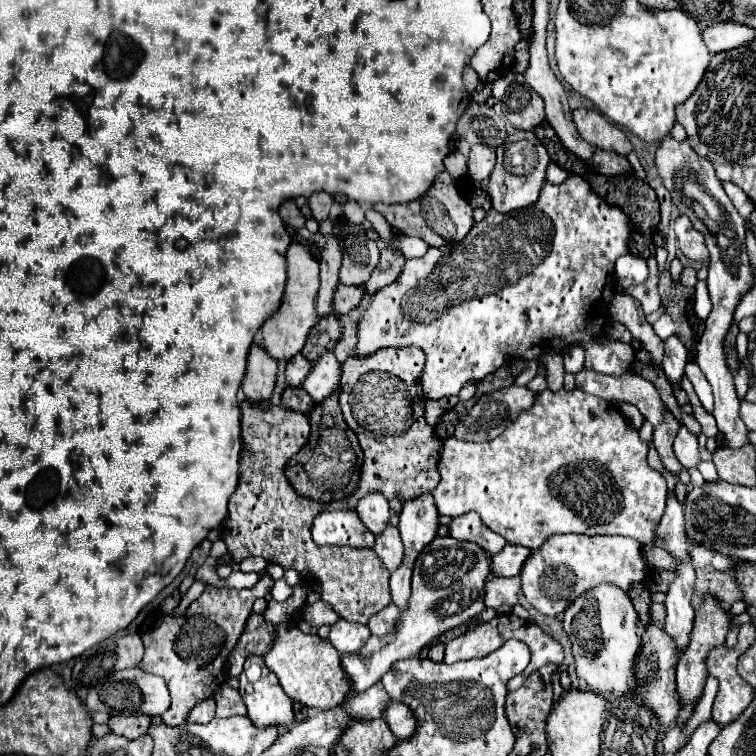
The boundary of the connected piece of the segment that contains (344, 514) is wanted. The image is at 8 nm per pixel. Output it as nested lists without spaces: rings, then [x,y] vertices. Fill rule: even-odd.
[[[334,510],[320,512],[312,524],[312,540],[320,546],[354,546],[372,548],[374,536],[366,530],[362,520],[354,510]]]

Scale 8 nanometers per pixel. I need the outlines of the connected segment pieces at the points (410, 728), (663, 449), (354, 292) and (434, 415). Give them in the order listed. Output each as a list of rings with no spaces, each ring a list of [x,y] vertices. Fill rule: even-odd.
[[[390,700],[390,704],[386,706],[386,712],[382,712],[382,718],[386,720],[386,724],[390,726],[392,734],[396,738],[410,738],[416,730],[416,718],[410,712],[410,708],[402,702],[394,702]]]
[[[664,408],[662,424],[654,426],[654,432],[652,432],[652,446],[660,454],[660,460],[662,460],[664,468],[670,470],[670,472],[680,472],[682,470],[680,462],[674,458],[674,452],[672,452],[672,440],[676,436],[678,428],[680,428],[678,420],[672,416],[672,412],[668,408]]]
[[[340,284],[334,292],[334,312],[350,312],[364,296],[364,288],[362,286],[344,286]]]
[[[450,396],[450,398],[442,398],[442,400],[426,400],[426,412],[424,412],[426,422],[430,426],[434,426],[446,410],[456,406],[456,402],[458,402],[458,396]]]

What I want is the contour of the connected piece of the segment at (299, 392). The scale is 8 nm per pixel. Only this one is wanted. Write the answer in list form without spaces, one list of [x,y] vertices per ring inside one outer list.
[[[286,386],[284,392],[282,392],[282,406],[290,408],[290,410],[296,410],[296,412],[302,412],[302,414],[308,414],[314,406],[314,400],[306,394],[304,388]]]

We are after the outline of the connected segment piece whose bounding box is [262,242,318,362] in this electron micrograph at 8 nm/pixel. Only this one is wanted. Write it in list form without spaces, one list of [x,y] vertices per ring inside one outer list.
[[[292,242],[286,252],[286,288],[282,296],[282,304],[266,324],[262,324],[262,336],[264,336],[264,348],[270,352],[272,358],[288,362],[290,356],[298,354],[304,348],[306,336],[310,328],[318,322],[318,314],[314,310],[314,296],[318,292],[318,262],[316,258],[308,252],[306,246],[300,242]]]

